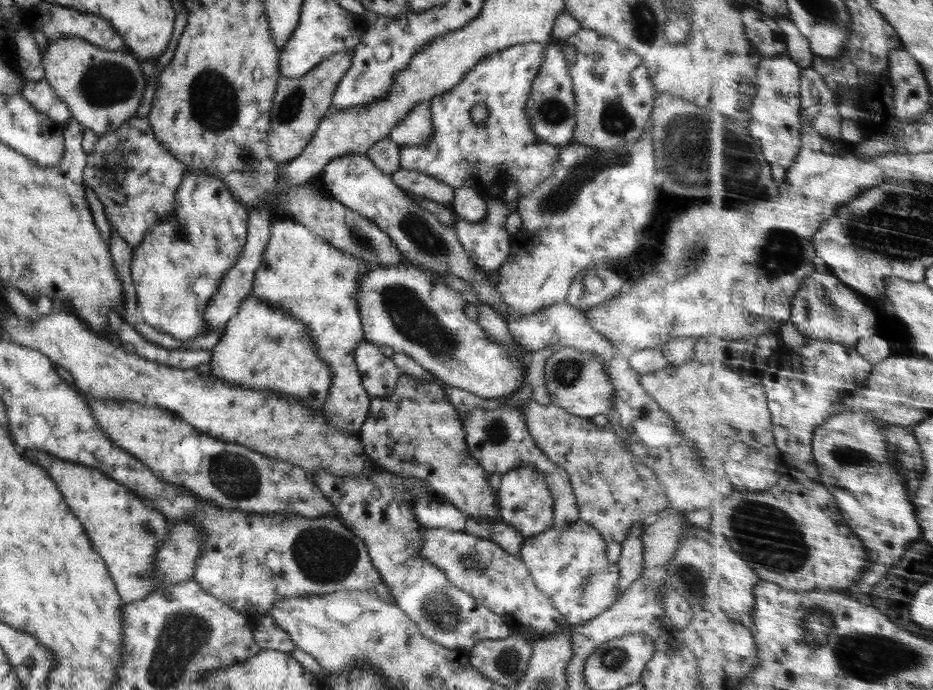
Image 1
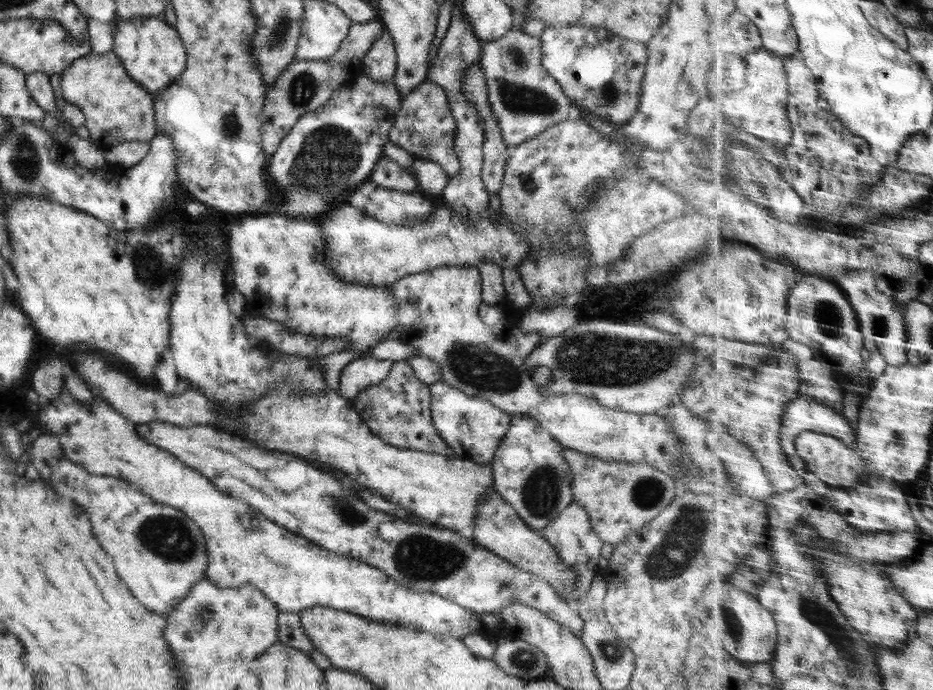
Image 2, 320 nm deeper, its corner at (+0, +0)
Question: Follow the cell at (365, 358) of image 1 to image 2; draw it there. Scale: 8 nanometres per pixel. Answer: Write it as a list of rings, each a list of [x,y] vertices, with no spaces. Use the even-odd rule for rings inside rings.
[[[361,355],[344,363],[338,378],[337,391],[341,398],[350,400],[365,387],[379,384],[393,363],[392,360],[377,360],[371,355]]]

